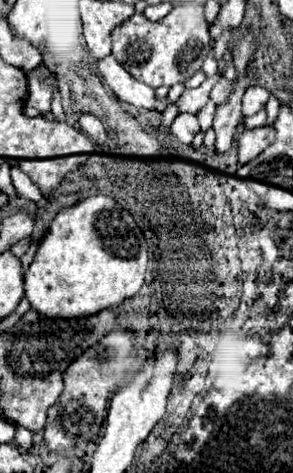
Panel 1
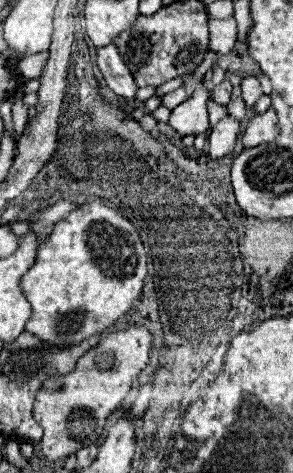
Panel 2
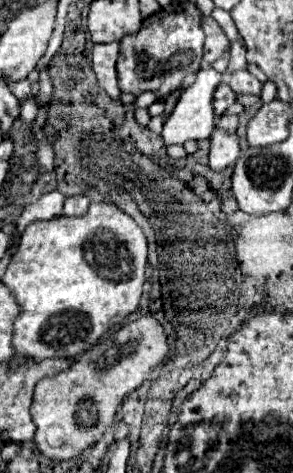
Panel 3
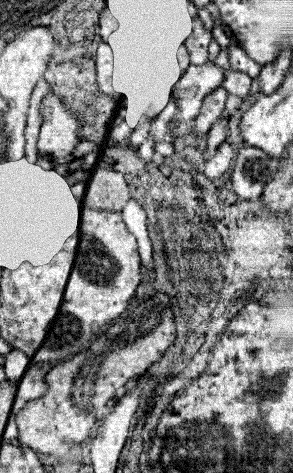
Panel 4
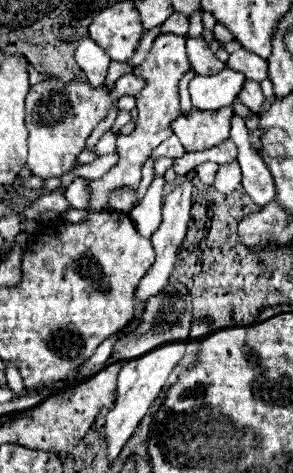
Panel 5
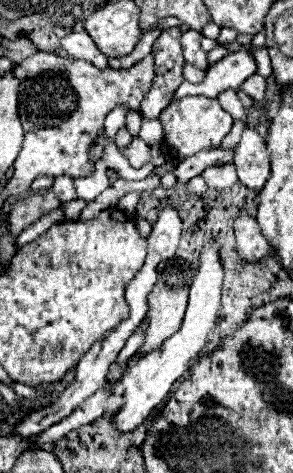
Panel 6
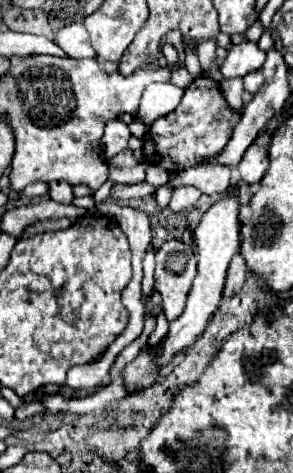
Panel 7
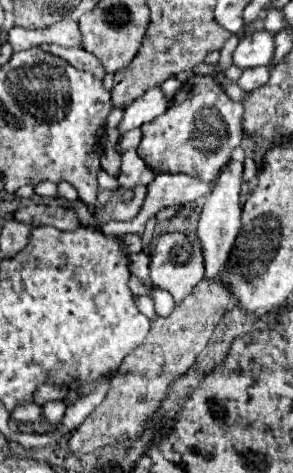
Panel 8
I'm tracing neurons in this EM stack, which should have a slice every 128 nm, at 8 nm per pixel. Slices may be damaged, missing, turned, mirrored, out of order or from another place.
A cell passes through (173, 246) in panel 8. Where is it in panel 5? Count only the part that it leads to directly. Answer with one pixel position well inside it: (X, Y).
(60, 423)

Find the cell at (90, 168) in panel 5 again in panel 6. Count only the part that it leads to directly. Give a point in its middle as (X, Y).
(64, 187)

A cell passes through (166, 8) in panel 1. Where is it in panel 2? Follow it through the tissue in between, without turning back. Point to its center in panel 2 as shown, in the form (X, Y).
(149, 6)

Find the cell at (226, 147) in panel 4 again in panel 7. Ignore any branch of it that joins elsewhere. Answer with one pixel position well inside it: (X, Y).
(213, 181)

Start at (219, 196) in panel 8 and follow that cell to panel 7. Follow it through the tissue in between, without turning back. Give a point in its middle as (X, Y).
(218, 235)

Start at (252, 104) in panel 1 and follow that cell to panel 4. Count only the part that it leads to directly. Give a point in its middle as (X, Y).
(239, 84)

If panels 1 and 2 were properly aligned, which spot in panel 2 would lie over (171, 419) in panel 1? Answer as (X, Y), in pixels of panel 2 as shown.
(171, 423)

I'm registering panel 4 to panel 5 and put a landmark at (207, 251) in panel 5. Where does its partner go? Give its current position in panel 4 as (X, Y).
(199, 241)

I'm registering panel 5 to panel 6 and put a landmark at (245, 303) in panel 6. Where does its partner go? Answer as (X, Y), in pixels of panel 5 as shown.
(247, 311)

